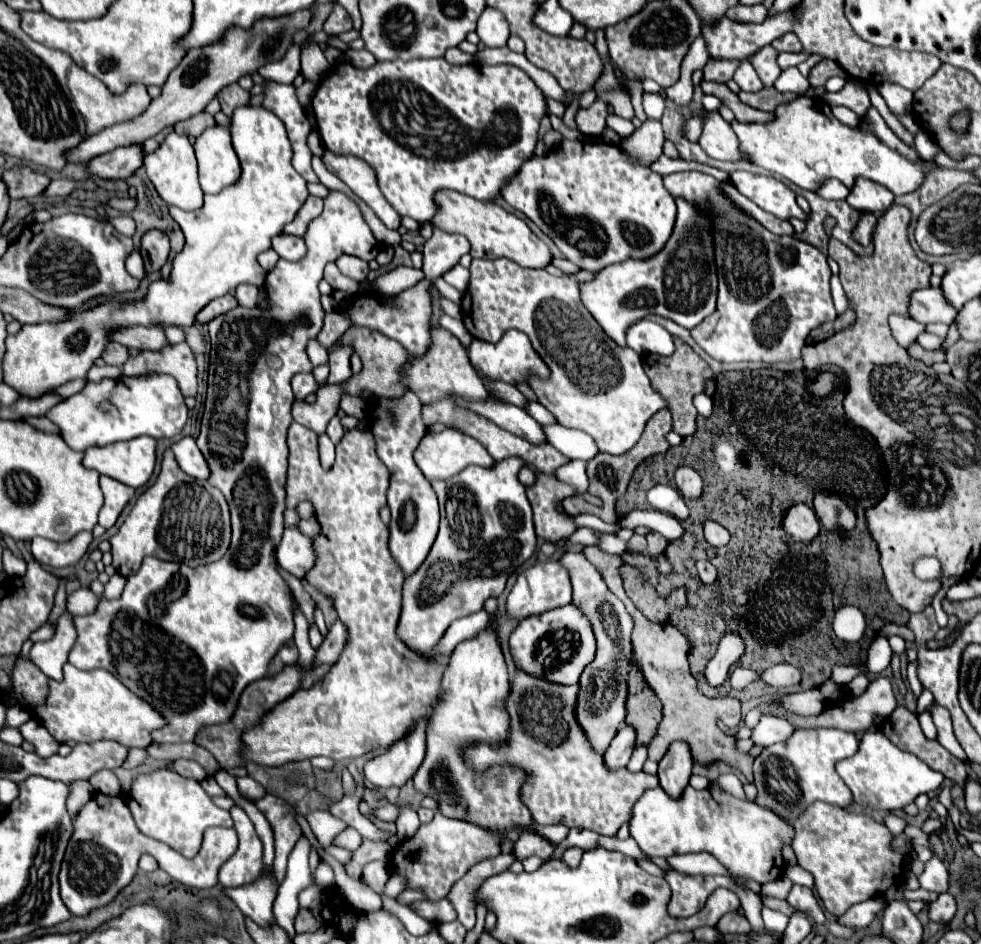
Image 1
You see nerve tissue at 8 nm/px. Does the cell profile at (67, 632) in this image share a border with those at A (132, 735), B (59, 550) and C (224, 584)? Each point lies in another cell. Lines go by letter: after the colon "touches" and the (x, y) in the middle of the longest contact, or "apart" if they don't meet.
A: touches (62, 674)
B: apart
C: touches (76, 638)

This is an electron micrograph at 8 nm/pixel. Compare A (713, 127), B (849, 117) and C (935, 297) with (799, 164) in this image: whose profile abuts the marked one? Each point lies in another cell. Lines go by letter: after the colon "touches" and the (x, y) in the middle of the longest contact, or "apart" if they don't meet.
A: touches (739, 142)
B: touches (840, 120)
C: apart

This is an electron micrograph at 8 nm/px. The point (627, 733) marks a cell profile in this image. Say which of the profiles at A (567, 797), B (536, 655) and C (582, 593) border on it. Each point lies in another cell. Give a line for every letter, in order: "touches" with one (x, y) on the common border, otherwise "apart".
A: touches (609, 769)
B: apart
C: touches (612, 738)

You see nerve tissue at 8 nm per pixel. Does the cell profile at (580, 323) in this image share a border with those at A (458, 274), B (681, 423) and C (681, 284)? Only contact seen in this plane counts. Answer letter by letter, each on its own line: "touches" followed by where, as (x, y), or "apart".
A: touches (469, 280)
B: touches (655, 389)
C: touches (592, 314)

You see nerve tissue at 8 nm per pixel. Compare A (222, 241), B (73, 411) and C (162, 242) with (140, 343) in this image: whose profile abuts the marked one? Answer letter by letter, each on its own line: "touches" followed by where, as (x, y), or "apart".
A: touches (135, 325)
B: apart
C: apart

